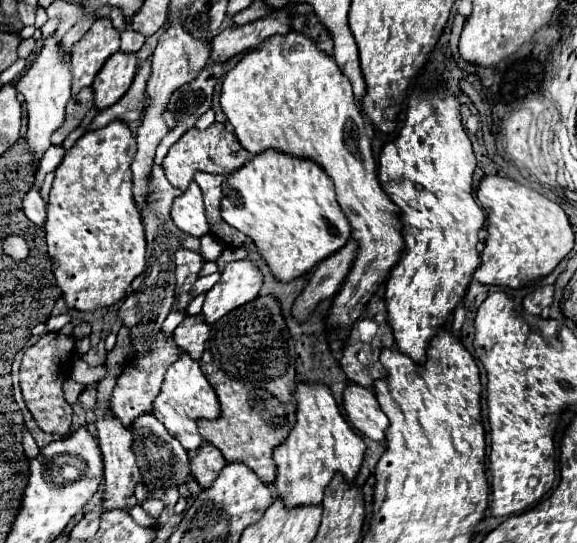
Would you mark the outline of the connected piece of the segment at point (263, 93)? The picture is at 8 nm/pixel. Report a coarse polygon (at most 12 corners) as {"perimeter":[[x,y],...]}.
{"perimeter":[[305,34],[223,78],[251,154],[331,176],[359,252],[329,324],[349,334],[403,248],[351,82]]}

